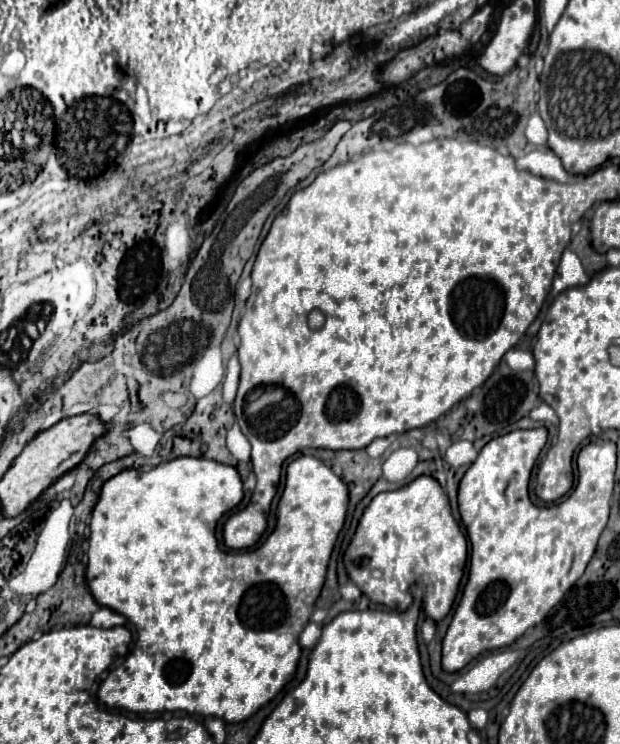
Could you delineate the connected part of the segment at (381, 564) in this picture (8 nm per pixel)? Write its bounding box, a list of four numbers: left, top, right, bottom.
[344,476,468,622]

